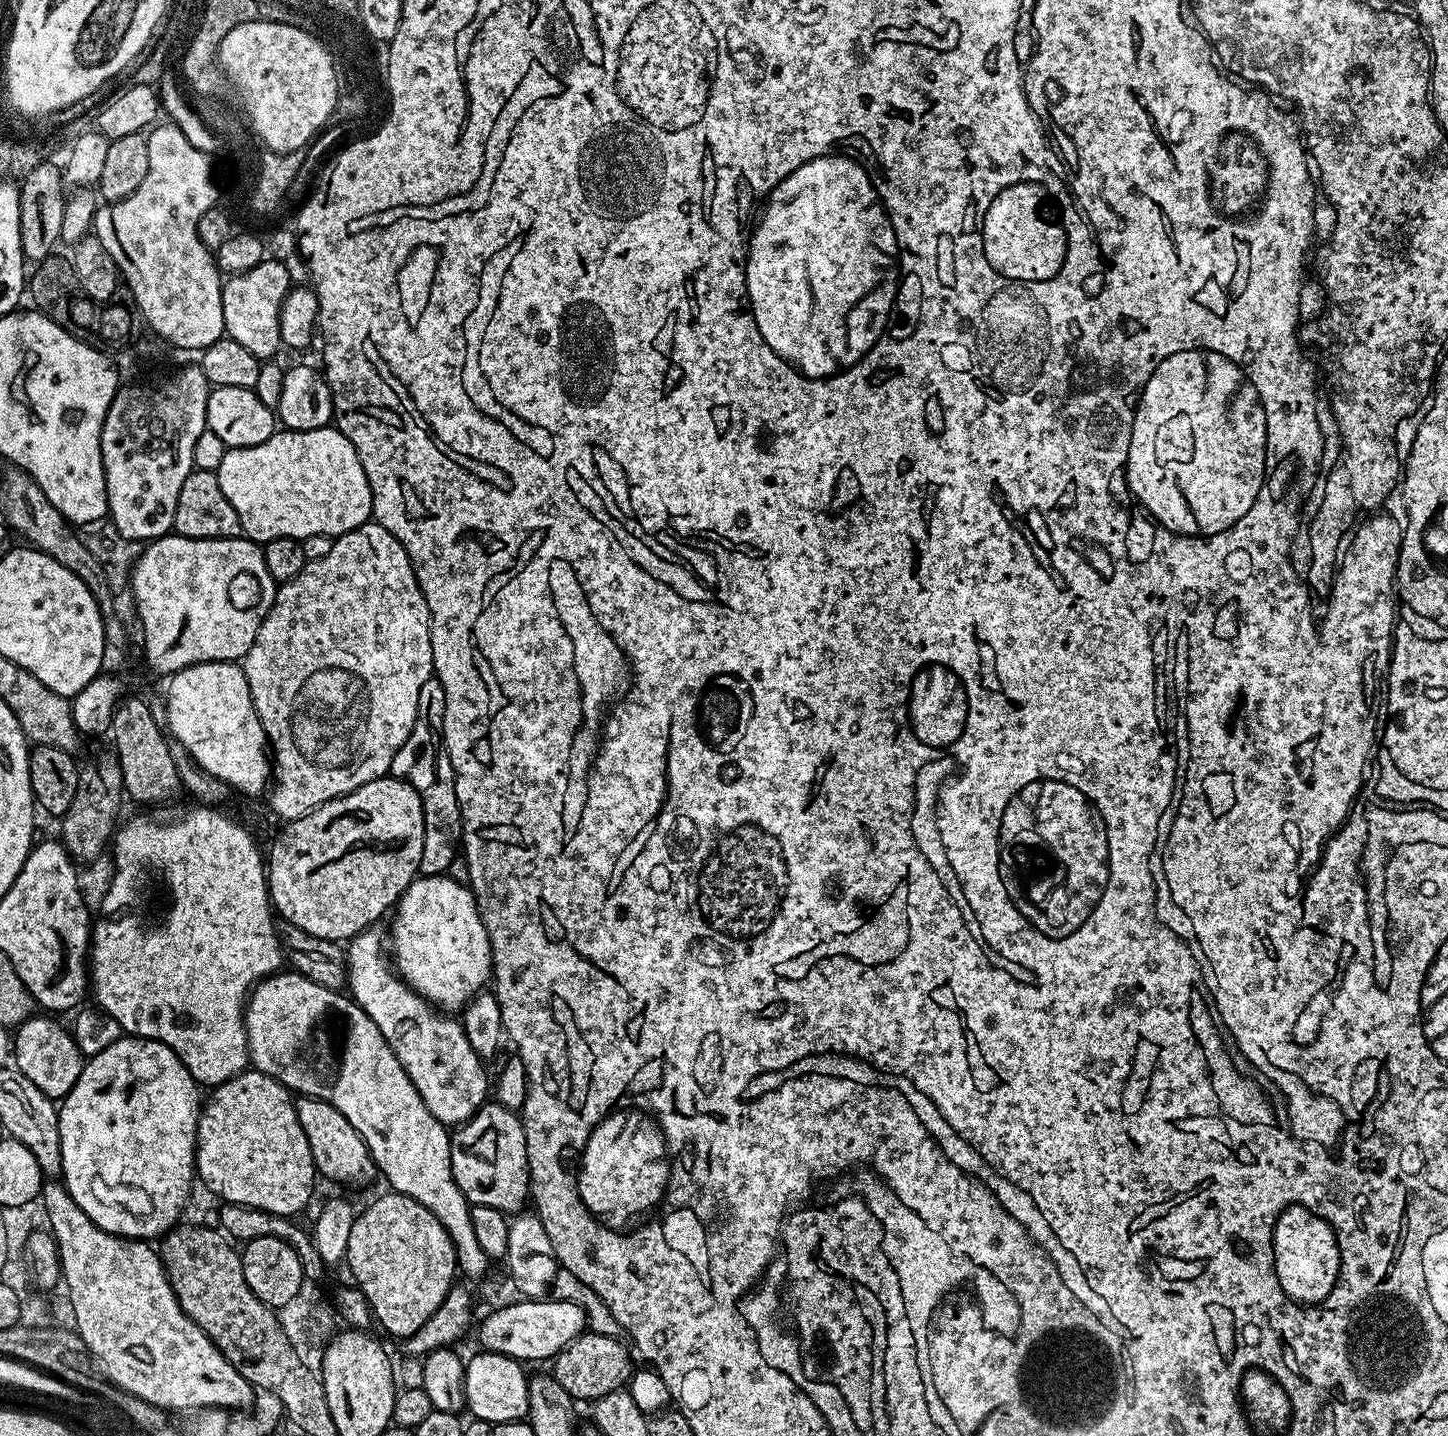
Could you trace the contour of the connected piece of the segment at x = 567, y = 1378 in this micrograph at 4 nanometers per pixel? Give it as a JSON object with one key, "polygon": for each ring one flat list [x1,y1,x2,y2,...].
{"polygon":[[586,1330,580,1334,578,1339,568,1344,557,1356,553,1357,550,1372,573,1401,595,1402,601,1400,606,1394,621,1391,634,1375,633,1353,627,1343,624,1345,619,1344,620,1342,615,1336,600,1335,597,1332]]}

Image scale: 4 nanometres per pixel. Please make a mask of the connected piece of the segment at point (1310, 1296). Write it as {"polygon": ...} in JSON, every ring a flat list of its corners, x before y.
{"polygon":[[1287,1201,1270,1226,1272,1273,1277,1289,1301,1312,1315,1312,1333,1301,1345,1267,1334,1226,1312,1205]]}

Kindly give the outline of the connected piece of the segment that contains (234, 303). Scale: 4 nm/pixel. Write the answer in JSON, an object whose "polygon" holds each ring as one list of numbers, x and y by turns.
{"polygon":[[265,258,250,270,229,275,222,284,222,318,227,339,246,346,257,360,271,361,275,357,272,355,282,348,280,304,289,287,286,266,271,258]]}

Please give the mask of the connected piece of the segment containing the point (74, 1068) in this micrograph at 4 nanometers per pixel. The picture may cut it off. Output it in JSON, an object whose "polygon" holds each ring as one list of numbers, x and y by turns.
{"polygon":[[33,1018,20,1025,14,1032,14,1064,15,1067,26,1078,30,1078,30,1082,34,1082,34,1086,38,1086,38,1090,42,1090,42,1094,46,1094,54,1102,63,1101,64,1097,70,1094,70,1090,75,1088,84,1065,85,1057,82,1055,76,1040,72,1036,71,1031,67,1027,64,1028,60,1024,55,1024,52,1020,39,1020]]}

